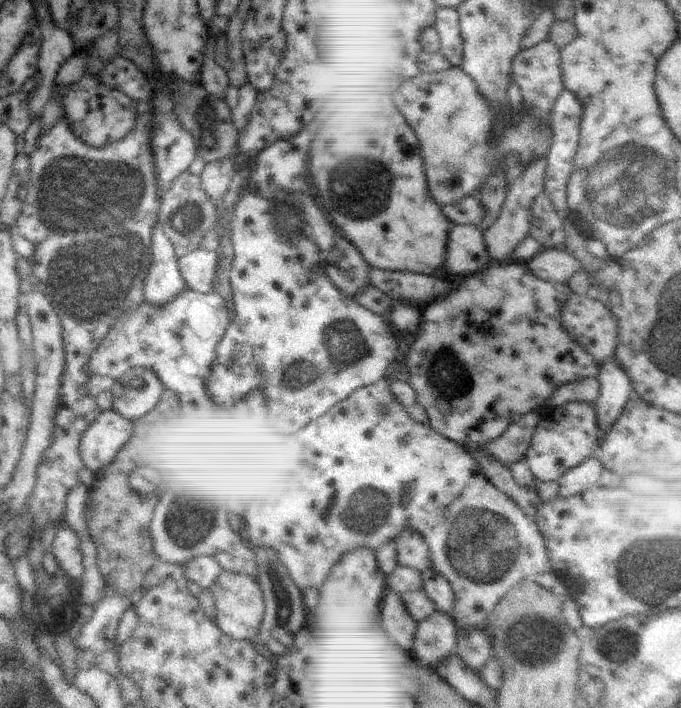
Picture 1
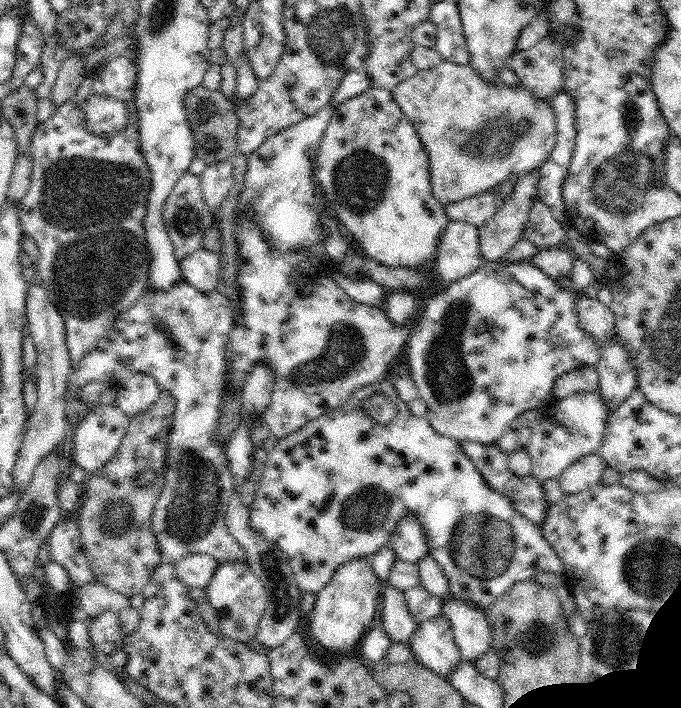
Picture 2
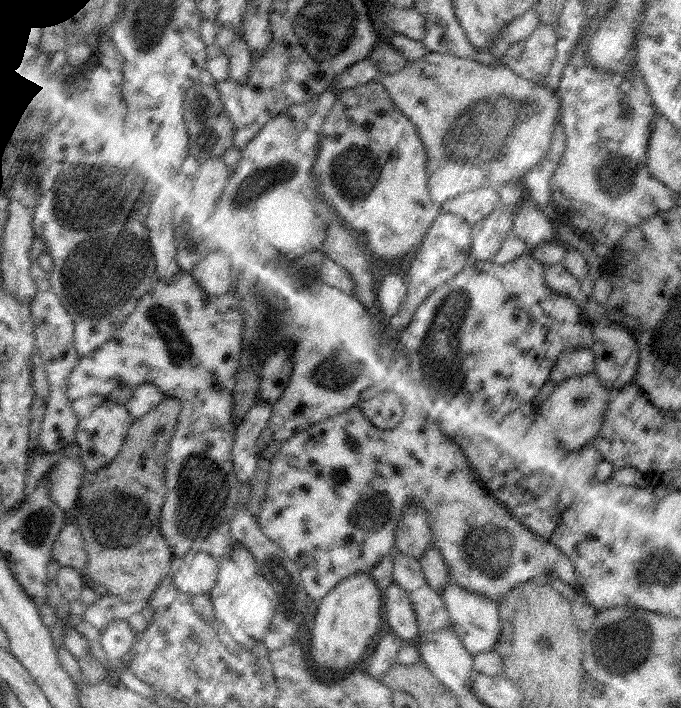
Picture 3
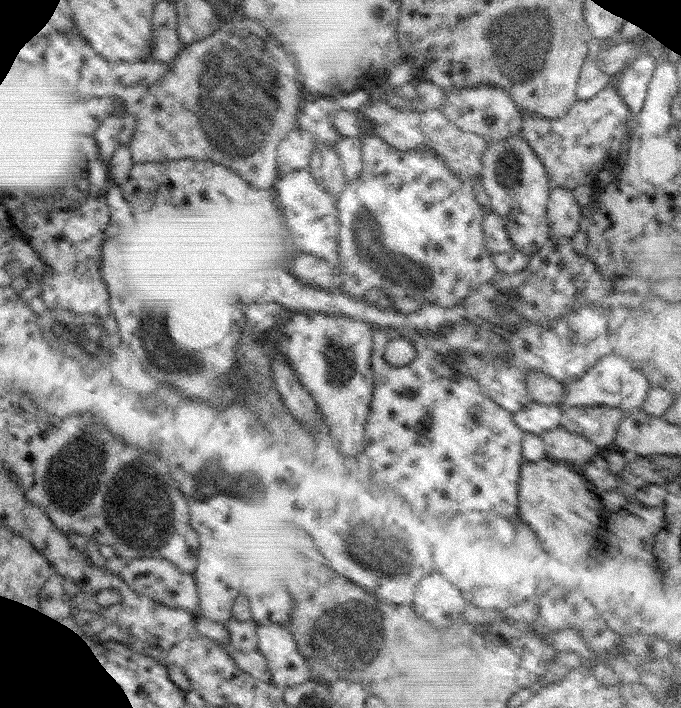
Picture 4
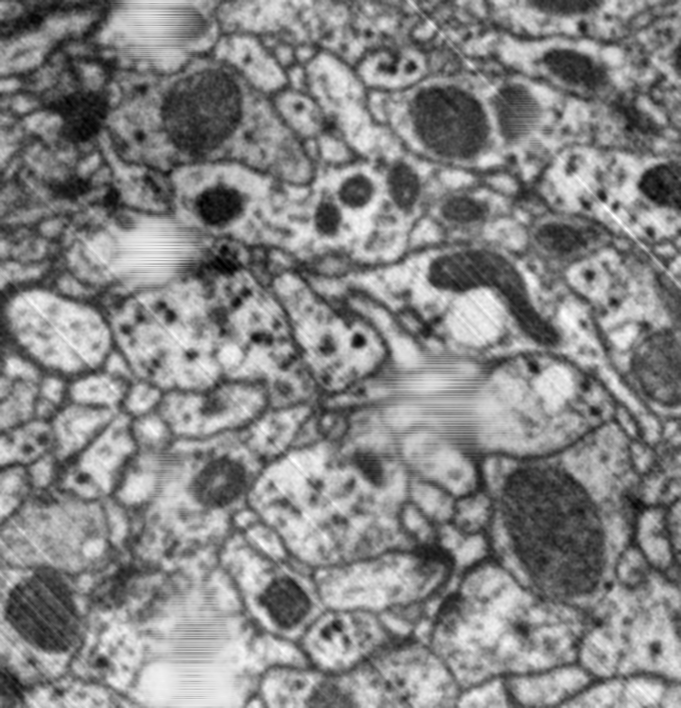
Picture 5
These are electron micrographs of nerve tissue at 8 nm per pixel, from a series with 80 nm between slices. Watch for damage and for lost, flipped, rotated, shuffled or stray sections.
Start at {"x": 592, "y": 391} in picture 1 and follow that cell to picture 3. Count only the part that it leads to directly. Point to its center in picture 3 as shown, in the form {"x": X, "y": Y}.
{"x": 578, "y": 363}

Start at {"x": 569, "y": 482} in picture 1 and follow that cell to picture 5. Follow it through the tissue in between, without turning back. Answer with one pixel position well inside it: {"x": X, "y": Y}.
{"x": 221, "y": 596}

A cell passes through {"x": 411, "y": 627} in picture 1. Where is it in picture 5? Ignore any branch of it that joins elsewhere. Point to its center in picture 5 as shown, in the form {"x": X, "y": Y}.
{"x": 100, "y": 389}

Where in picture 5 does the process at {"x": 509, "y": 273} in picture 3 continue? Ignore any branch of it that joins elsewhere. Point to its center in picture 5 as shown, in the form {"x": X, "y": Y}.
{"x": 338, "y": 502}

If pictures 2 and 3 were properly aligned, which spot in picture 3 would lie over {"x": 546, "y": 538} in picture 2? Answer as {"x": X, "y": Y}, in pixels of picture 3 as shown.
{"x": 552, "y": 542}

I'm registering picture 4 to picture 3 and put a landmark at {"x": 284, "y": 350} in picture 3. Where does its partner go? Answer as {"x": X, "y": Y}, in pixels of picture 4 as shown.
{"x": 292, "y": 399}

